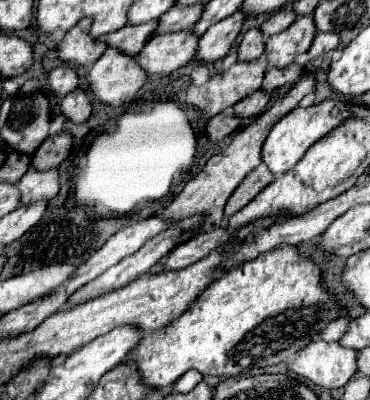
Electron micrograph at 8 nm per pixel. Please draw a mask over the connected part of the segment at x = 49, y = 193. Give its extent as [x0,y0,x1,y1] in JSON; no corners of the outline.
[16,171,60,205]

